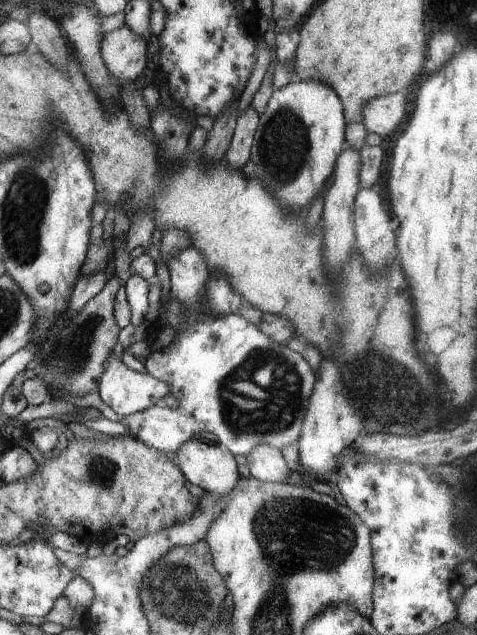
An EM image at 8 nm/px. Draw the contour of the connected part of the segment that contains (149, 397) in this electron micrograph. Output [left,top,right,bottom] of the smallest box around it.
[97,351,170,417]

